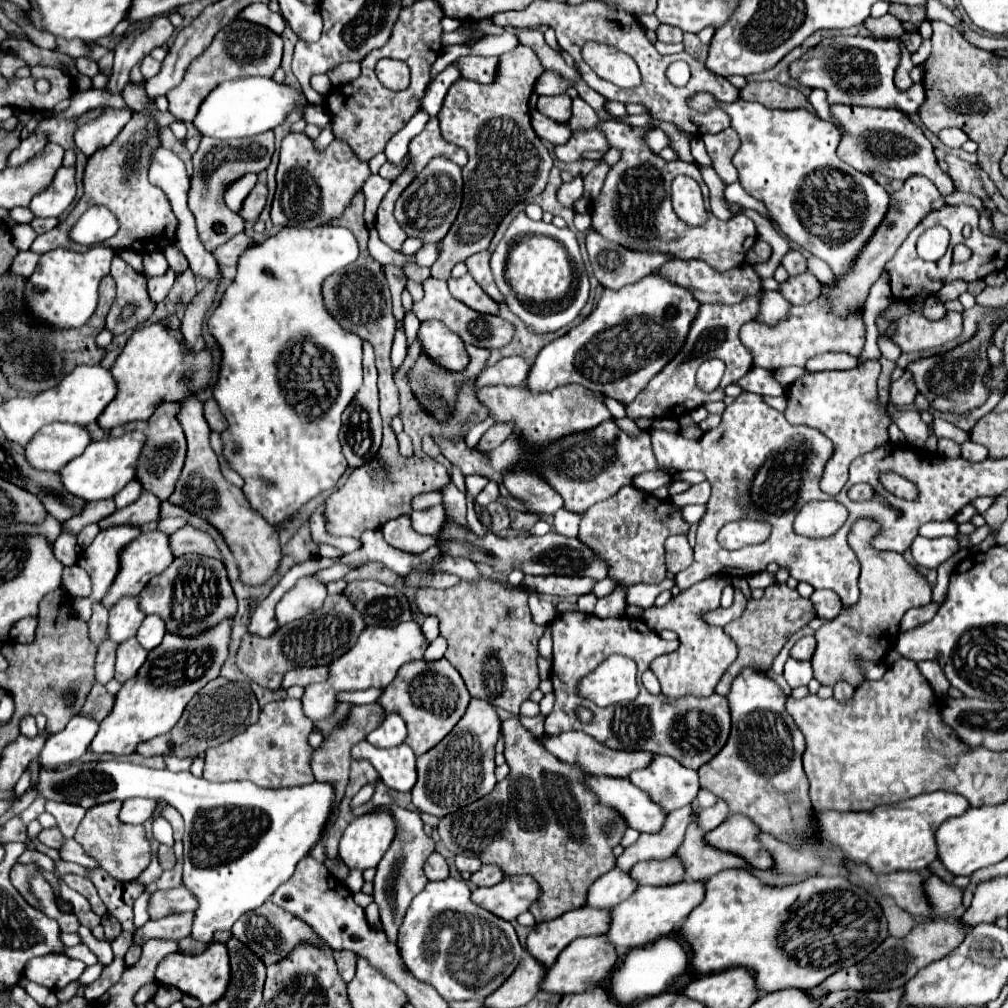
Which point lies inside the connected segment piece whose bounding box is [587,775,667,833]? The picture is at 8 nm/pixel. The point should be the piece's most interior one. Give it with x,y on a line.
641,813

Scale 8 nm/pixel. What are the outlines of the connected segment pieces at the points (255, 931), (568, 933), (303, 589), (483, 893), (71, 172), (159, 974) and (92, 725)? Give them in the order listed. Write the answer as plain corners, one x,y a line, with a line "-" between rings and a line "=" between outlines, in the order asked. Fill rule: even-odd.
265,901
259,909
247,911
243,917
239,917
239,921
233,925
233,933
241,943
245,943
249,949
253,949
263,959
265,965
273,965
273,963
281,961
301,941
315,943
313,931
303,921
299,921
295,915
277,907
273,901
=
583,905
579,909
573,909
573,911
567,911
563,913
561,917
557,919
551,919
551,921
543,921
539,925
535,925
527,937
527,949
529,953
541,961
545,967
551,967
557,959
557,955
577,937
587,937
587,935
601,935
601,933
607,933
609,929
609,923
611,923
611,911
609,909
591,909
589,905
=
315,575
301,577
295,583
295,587
289,593
285,593
283,599
277,603
275,615
279,625
285,625
289,621
295,621
317,611
323,605
325,595
327,595
325,583
321,583
=
509,877
493,887
479,887
471,893
471,899
479,907
505,921
513,921
517,915
525,913
537,897
539,885
531,877
=
61,167
53,183
33,197
31,211
35,217
59,217
75,199
75,167
=
211,943
203,953
191,957
183,953
171,953
163,961
159,961
155,979
161,985
173,985
181,989
185,995
197,997
203,1005
215,1003
219,997
223,997
227,983
229,983
229,955
227,947
223,943
=
77,715
67,727
55,735
51,735
39,755
39,765
55,769
59,765
77,761
89,749
95,733
99,731
99,721
93,717

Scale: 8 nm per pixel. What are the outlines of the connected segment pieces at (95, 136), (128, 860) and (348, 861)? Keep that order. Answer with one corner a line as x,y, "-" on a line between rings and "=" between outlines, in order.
129,107
127,109
105,109
97,119
91,119
89,123
77,129
79,131
75,135
77,147
85,155
93,155
97,149
107,147
119,135
119,131
127,125
131,115
133,111
=
111,801
91,807
75,833
75,841
85,849
87,855
97,859
101,869
105,869
113,879
135,881
149,867
153,849
151,849
151,841
145,835
143,825
121,823
119,809
121,809
121,801
=
389,811
361,815
349,823
339,843
339,857
351,869
377,867
391,841
395,839
397,821

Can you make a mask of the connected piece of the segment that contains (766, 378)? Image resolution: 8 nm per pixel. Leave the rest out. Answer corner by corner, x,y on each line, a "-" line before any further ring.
753,367
749,373
735,383
746,392
771,397
783,395
783,386
775,380
773,373
761,367

